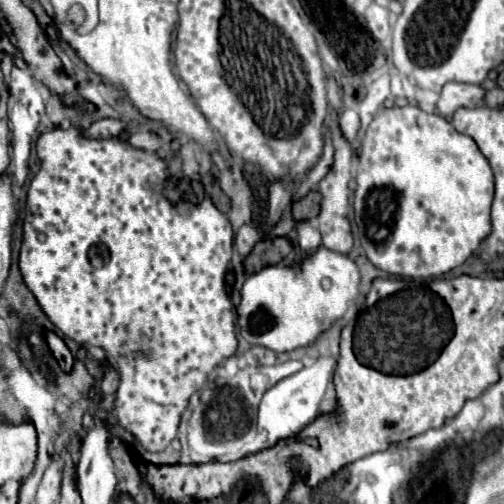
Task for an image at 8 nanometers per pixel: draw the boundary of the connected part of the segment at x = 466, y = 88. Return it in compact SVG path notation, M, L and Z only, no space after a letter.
M448 83L444 85L440 99L438 99L438 113L446 119L456 113L456 109L466 107L466 109L476 109L484 107L484 93L486 89L482 85L464 85L464 83Z

